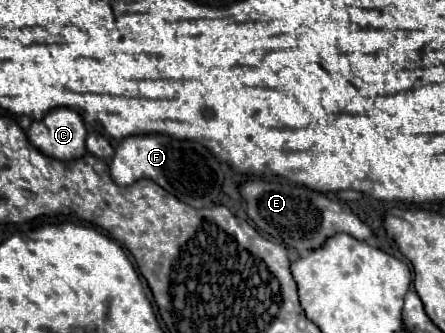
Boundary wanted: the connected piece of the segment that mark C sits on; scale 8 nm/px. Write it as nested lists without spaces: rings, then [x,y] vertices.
[[[54,109],[42,121],[32,121],[30,143],[44,155],[72,161],[86,153],[86,125],[74,109]]]

